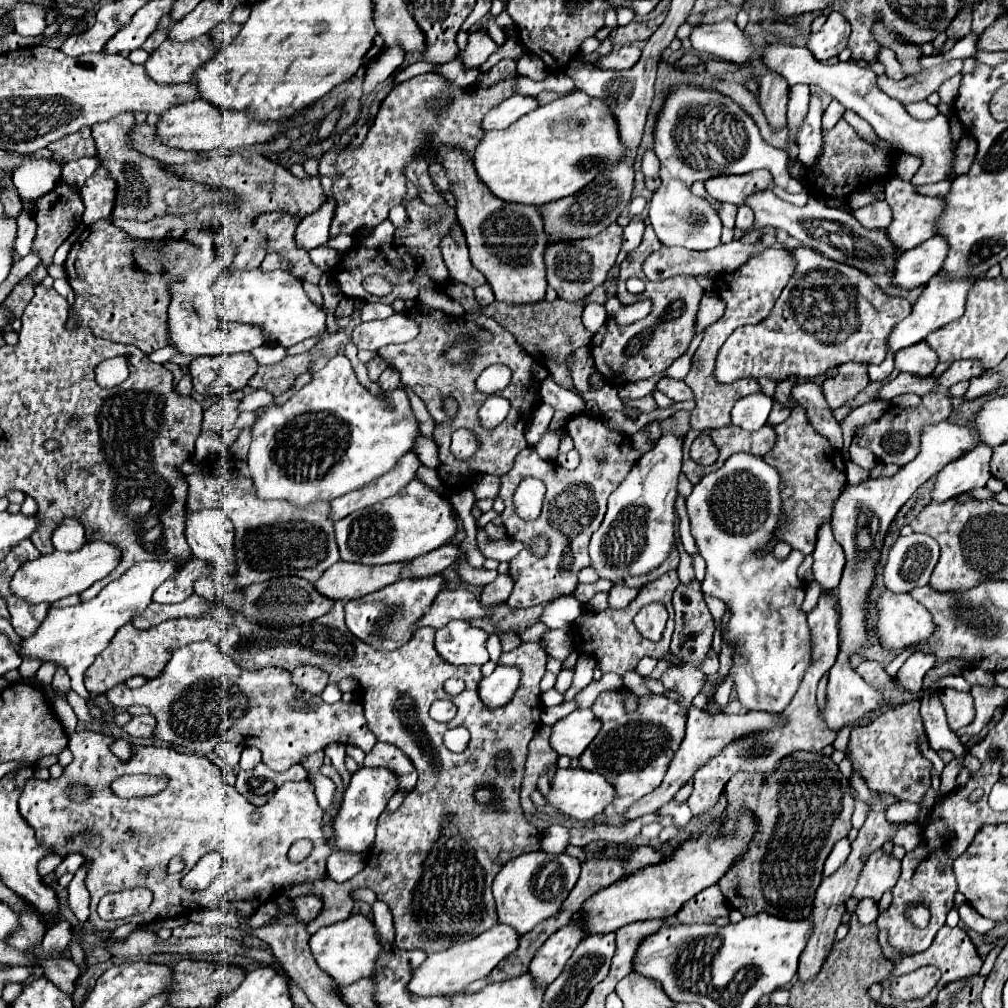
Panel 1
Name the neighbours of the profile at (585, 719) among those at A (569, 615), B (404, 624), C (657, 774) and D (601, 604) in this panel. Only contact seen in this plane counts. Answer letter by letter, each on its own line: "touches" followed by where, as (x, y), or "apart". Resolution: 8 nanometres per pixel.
A: apart
B: apart
C: touches (596, 734)
D: apart

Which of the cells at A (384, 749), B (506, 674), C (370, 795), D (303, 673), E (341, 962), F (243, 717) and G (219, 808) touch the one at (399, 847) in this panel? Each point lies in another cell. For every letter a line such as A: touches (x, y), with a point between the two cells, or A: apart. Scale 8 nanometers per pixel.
A: touches (407, 756)
B: touches (513, 695)
C: touches (375, 830)
D: touches (311, 666)
E: touches (331, 923)
F: touches (224, 653)
G: touches (303, 882)

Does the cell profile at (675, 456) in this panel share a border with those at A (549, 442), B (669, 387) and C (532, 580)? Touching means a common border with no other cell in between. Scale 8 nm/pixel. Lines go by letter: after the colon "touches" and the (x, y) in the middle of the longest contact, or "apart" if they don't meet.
A: apart
B: apart
C: touches (606, 509)

